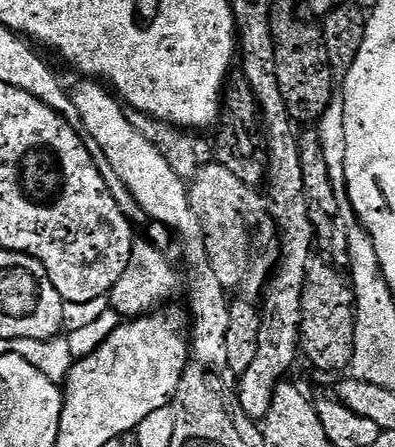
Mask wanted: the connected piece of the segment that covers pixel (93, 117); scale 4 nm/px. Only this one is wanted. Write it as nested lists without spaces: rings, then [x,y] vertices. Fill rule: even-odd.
[[[78,82],[82,83],[72,87],[72,98],[76,105],[76,113],[80,113],[80,124],[84,131],[86,127],[85,134],[96,140],[100,149],[104,149],[112,169],[116,169],[120,181],[124,181],[124,185],[140,205],[143,216],[147,220],[155,219],[160,226],[175,231],[182,238],[182,251],[190,258],[190,269],[195,277],[195,287],[190,295],[190,313],[193,323],[190,324],[188,331],[193,360],[202,363],[208,371],[225,370],[226,332],[231,321],[228,293],[218,283],[218,278],[214,276],[206,256],[200,225],[190,211],[187,180],[182,180],[174,172],[177,171],[175,164],[165,160],[163,148],[157,148],[151,141],[144,139],[135,121],[133,123],[125,115],[127,112],[123,104],[101,82]]]

